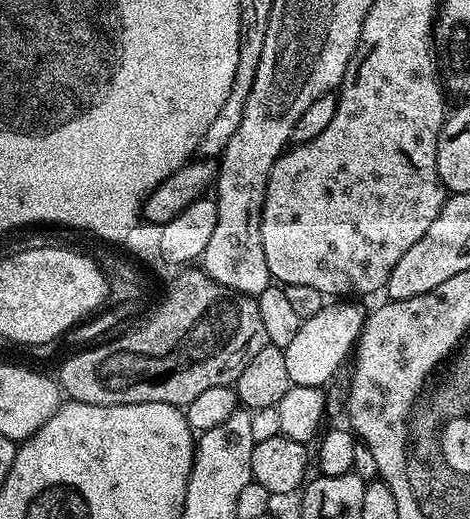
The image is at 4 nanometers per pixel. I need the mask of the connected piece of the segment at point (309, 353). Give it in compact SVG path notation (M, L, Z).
M343 301L344 304L325 303L325 305L310 319L304 320L293 343L284 347L286 368L289 370L293 385L302 387L323 387L337 372L347 354L350 354L359 341L364 327L365 313L354 304Z

